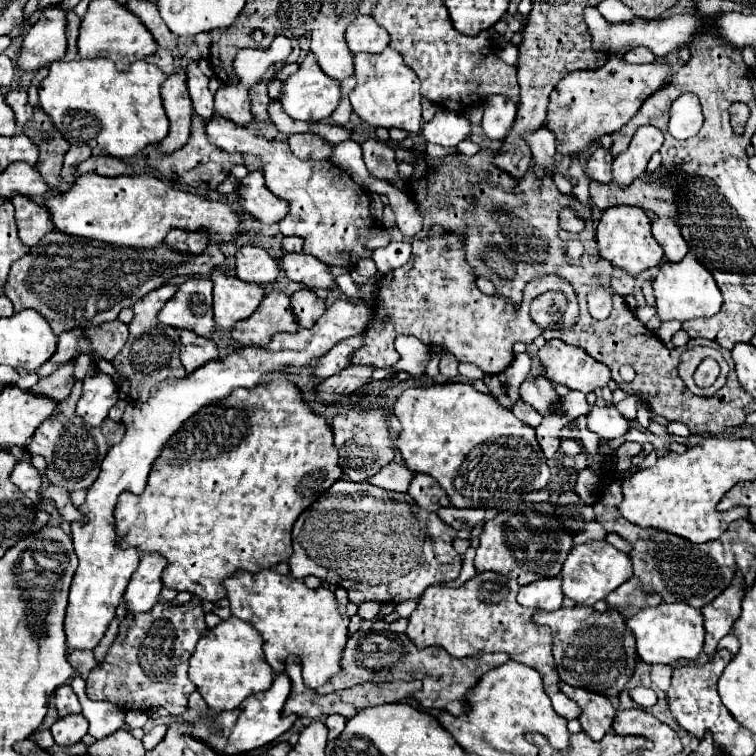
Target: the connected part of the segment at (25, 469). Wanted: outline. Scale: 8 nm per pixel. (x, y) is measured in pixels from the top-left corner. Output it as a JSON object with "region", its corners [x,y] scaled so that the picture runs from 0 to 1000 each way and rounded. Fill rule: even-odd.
{"region":[[[25,610],[17,618],[15,636],[36,655],[49,655],[54,647],[54,628],[38,610]]]}

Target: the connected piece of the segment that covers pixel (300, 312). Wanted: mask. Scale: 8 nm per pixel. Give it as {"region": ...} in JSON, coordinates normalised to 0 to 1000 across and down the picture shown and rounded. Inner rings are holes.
{"region":[[[398,382],[385,390],[385,409],[398,433],[411,433],[430,414],[430,398],[417,393],[414,385]]]}

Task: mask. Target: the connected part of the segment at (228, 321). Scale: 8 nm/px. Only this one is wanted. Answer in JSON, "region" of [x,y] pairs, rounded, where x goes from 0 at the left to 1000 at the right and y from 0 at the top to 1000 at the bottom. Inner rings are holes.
{"region":[[[292,358],[279,361],[282,372],[282,411],[284,427],[292,435],[306,435],[313,425],[327,422],[351,393],[351,382],[337,374],[324,374]]]}

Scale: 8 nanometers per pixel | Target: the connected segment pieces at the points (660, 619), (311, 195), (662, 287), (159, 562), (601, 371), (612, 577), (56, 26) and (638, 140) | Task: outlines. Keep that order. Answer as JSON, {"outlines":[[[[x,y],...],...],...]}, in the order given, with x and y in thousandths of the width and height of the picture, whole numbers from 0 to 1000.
{"outlines":[[[[874,798],[869,803],[851,803],[835,819],[829,829],[837,835],[843,848],[843,866],[858,880],[888,880],[893,882],[898,872],[919,874],[930,858],[930,813],[906,798]]],[[[282,155],[274,163],[274,179],[276,179],[276,187],[284,189],[287,194],[292,194],[295,200],[332,202],[345,213],[353,250],[361,258],[366,258],[382,269],[382,282],[377,284],[374,292],[369,292],[369,306],[377,313],[382,313],[382,311],[398,313],[401,316],[401,335],[417,337],[419,343],[425,343],[435,351],[467,353],[472,345],[485,343],[491,337],[493,327],[501,327],[501,324],[509,327],[517,319],[515,306],[504,303],[504,298],[499,298],[499,292],[488,282],[488,255],[483,261],[483,250],[478,245],[472,245],[454,224],[448,224],[438,213],[398,213],[385,202],[380,187],[369,187],[369,184],[353,187],[351,181],[340,179],[335,171],[321,168],[321,165],[311,165],[308,160],[300,160],[295,155]]],[[[914,332],[909,335],[909,340],[903,340],[903,345],[896,348],[877,345],[869,366],[864,369],[864,382],[869,393],[869,417],[874,425],[885,422],[909,425],[922,419],[943,419],[946,414],[951,414],[956,403],[956,393],[954,385],[948,382],[946,369],[933,356],[933,351],[922,345],[922,340]]],[[[197,731],[187,739],[163,787],[168,811],[192,811],[208,798],[210,782],[216,779],[213,774],[216,753],[218,753],[218,739],[205,731]]],[[[739,448],[724,451],[710,467],[716,483],[724,488],[724,499],[731,507],[747,509],[758,517],[771,517],[774,522],[803,512],[808,491],[779,472],[769,459],[750,456]]],[[[776,716],[771,721],[761,721],[745,745],[742,766],[745,766],[745,787],[766,800],[787,800],[800,792],[808,782],[813,782],[821,771],[827,771],[837,761],[835,739],[816,729],[803,716]]],[[[62,9],[54,25],[36,41],[25,67],[22,86],[33,94],[52,94],[57,86],[78,81],[89,65],[89,17],[78,9]]],[[[851,165],[840,173],[832,194],[819,202],[811,213],[811,239],[816,245],[832,245],[848,229],[853,229],[856,216],[866,200],[877,192],[877,176],[864,165]]]]}

